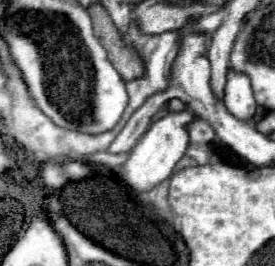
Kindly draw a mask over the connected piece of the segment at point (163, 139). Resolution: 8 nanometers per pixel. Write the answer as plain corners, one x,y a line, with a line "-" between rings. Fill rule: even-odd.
188,110
184,112
170,112
168,116
156,120
146,134
138,140
138,144
128,152
128,160
122,166
120,178
134,190
134,192
148,192
156,188
160,182
172,176
176,162
184,156
188,148
188,132
186,126
194,120
196,116

